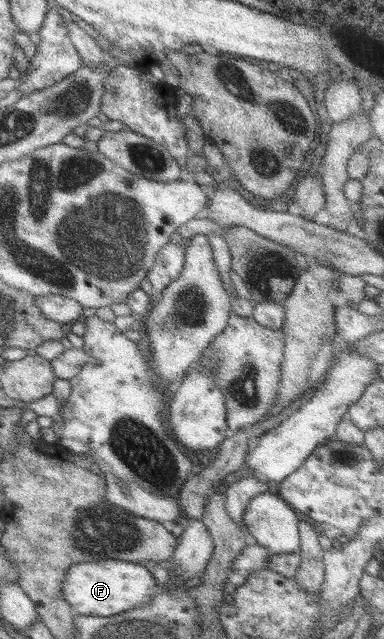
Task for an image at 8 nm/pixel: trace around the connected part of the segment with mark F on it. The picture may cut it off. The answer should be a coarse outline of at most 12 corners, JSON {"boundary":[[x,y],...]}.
{"boundary":[[105,559],[67,568],[63,599],[78,615],[147,605],[150,570]]}

